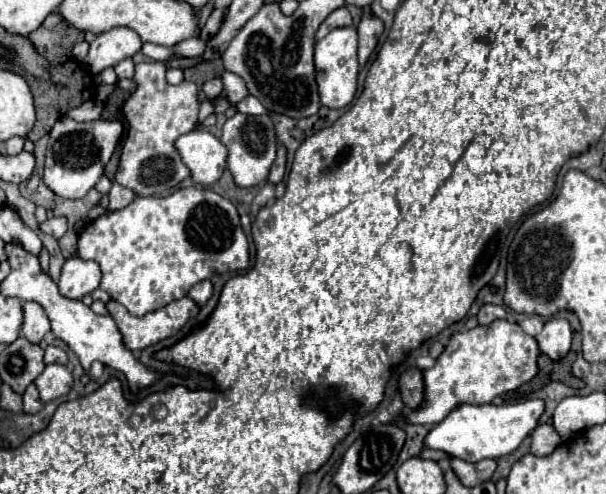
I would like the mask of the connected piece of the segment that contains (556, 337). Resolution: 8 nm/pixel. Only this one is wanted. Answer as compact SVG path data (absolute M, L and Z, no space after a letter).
M551 318L545 322L543 330L535 336L539 342L539 350L551 360L561 360L567 356L573 340L573 330L567 320Z

